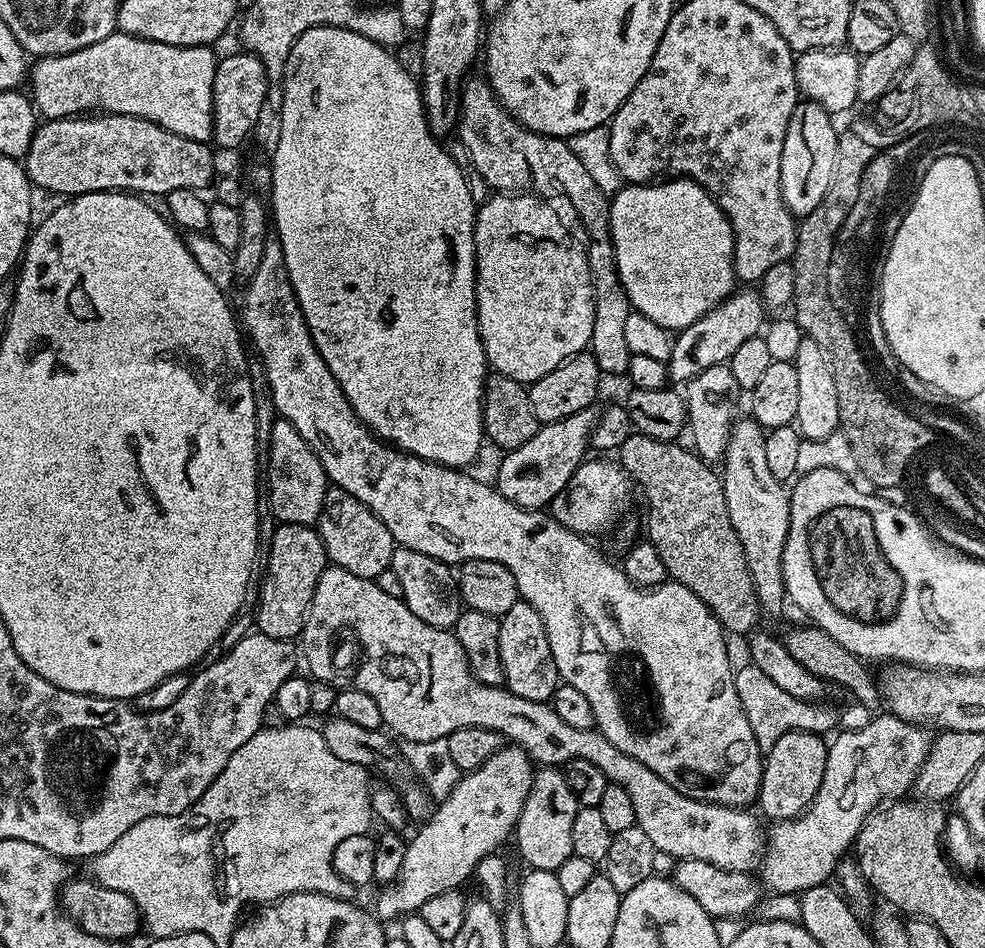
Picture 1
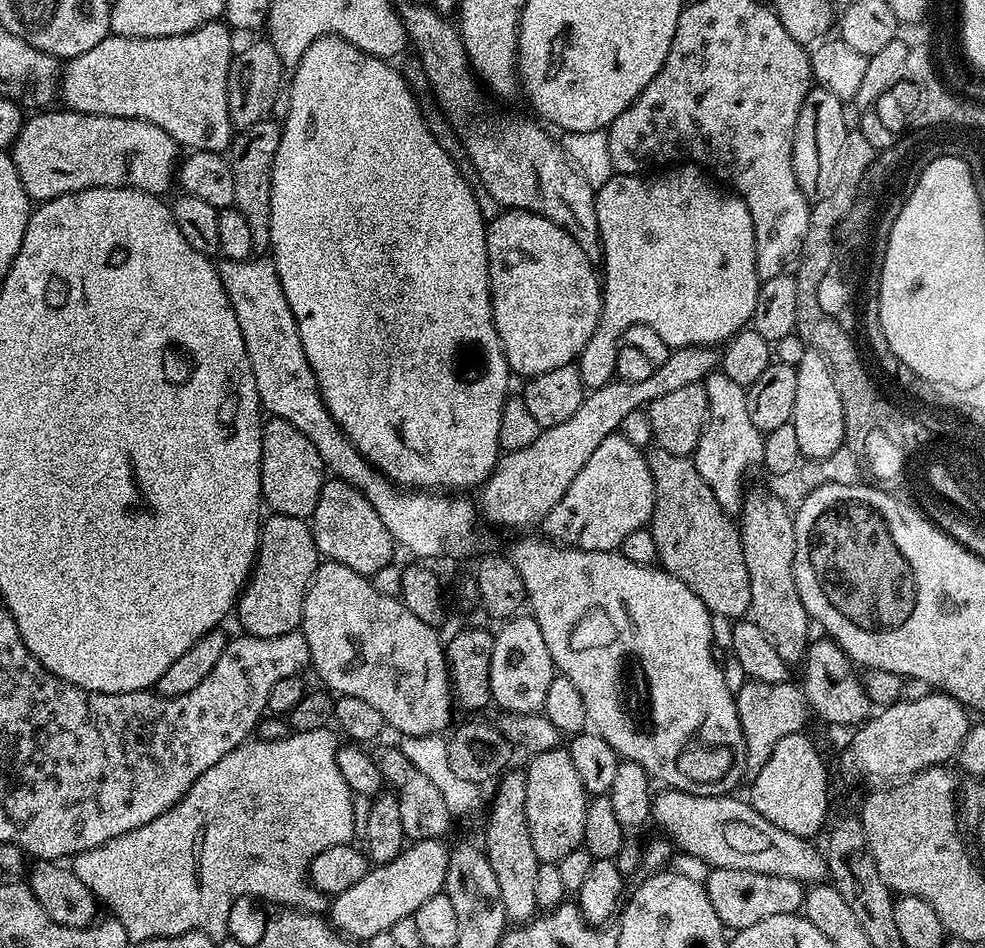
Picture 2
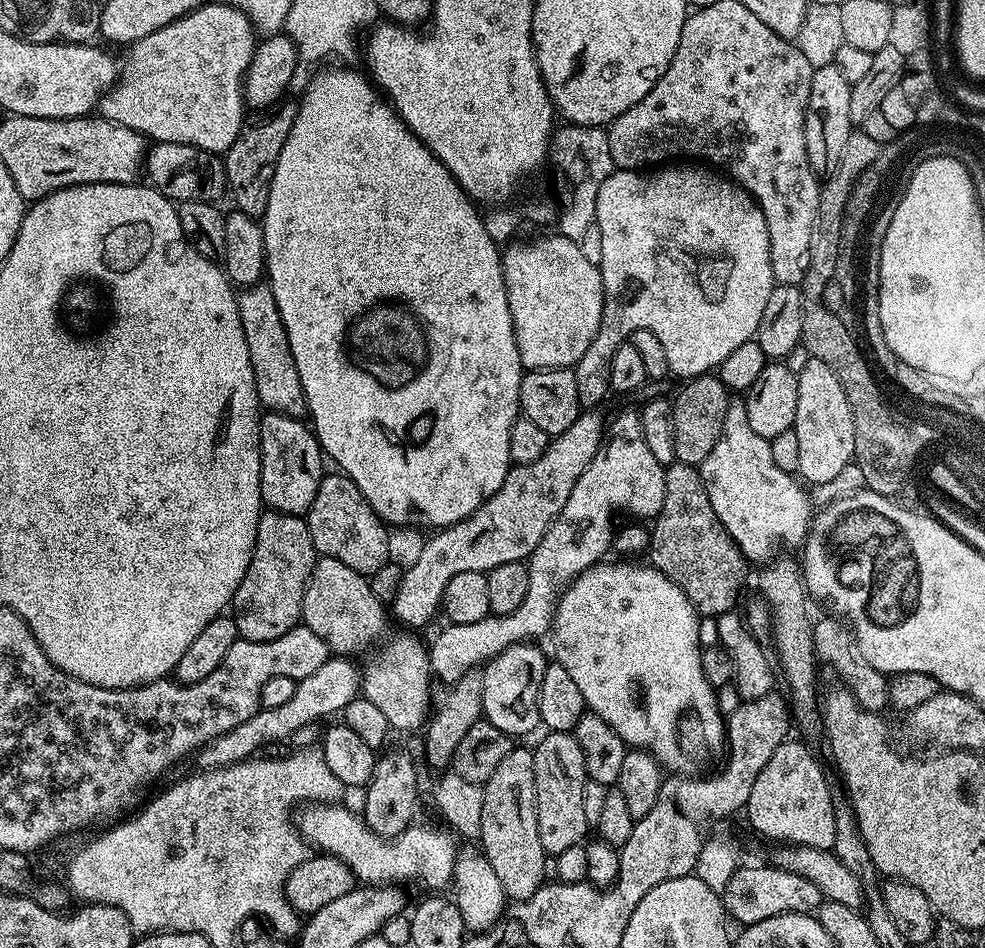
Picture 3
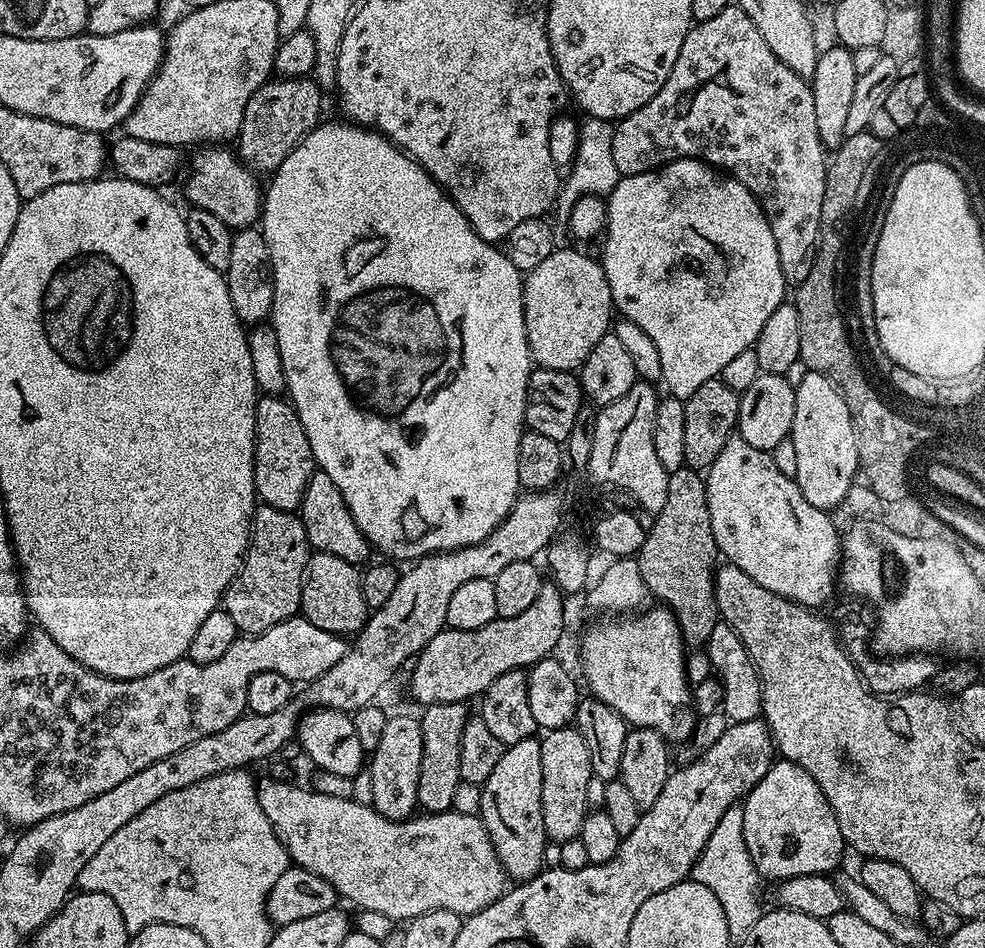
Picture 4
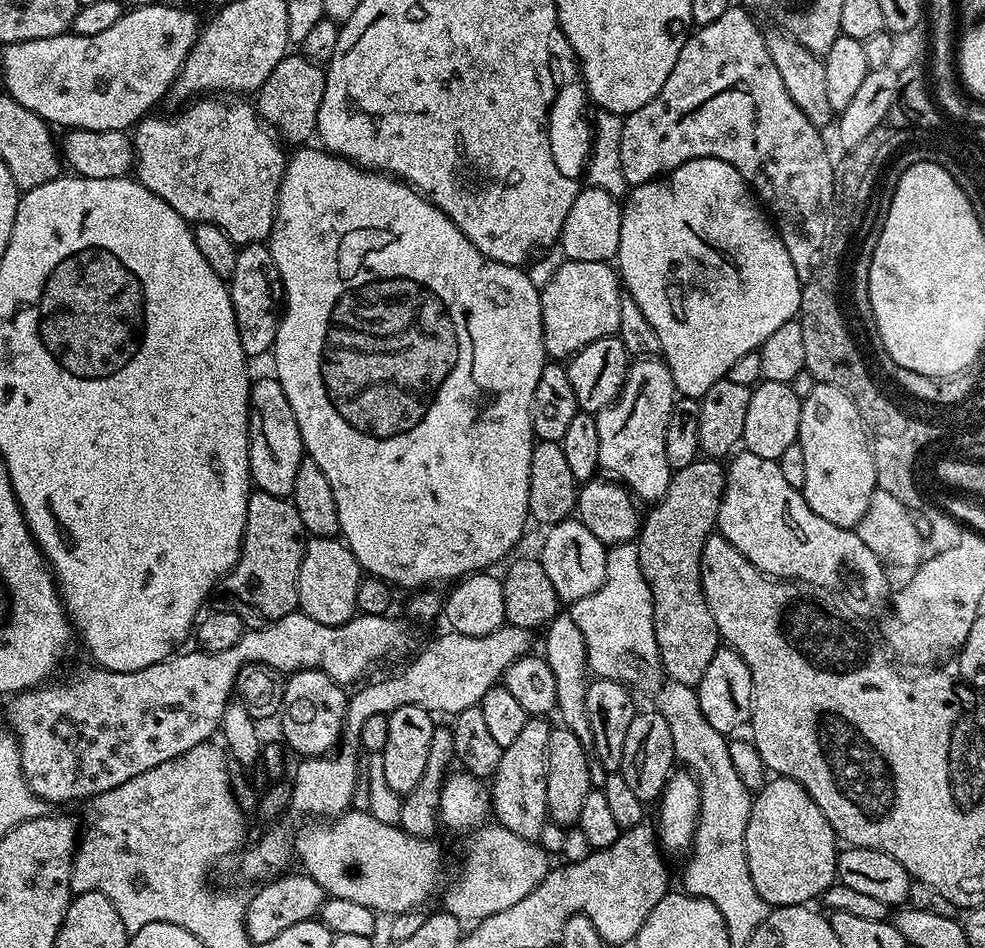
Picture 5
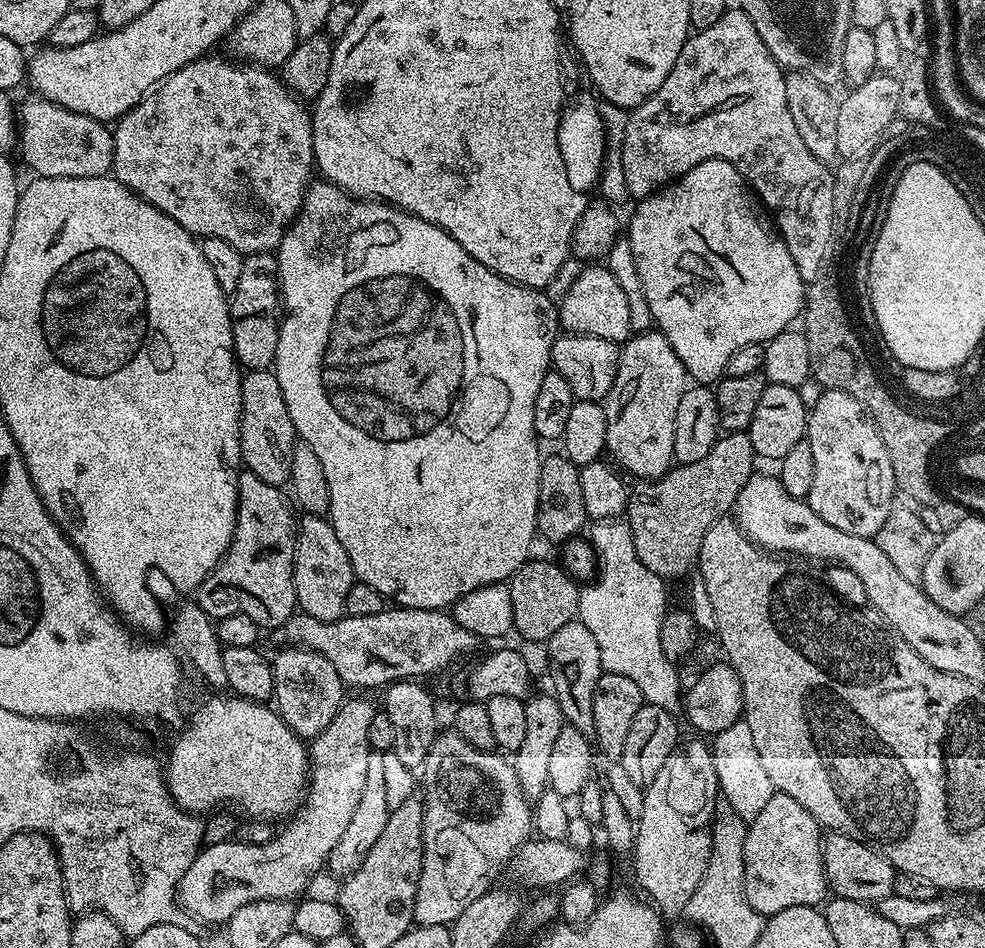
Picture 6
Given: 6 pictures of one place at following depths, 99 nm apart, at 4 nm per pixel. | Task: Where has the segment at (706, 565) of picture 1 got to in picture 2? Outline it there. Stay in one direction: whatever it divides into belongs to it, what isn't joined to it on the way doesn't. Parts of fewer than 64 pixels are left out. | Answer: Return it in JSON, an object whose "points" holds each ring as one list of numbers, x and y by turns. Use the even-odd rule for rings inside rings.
{"points":[[653,447,647,458,656,495,650,531,659,567,690,586,713,617,743,617,750,602,750,574,746,574,737,521,718,506,714,490,710,490,689,457]]}

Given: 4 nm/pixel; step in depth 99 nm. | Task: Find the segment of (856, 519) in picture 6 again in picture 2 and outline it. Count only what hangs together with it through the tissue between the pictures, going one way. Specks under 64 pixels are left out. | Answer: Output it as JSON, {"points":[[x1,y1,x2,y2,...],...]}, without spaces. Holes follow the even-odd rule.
{"points":[[805,350,802,362,798,362,794,367,798,387,794,389,794,414,790,422,794,426,794,431,798,433,801,457,821,460,846,444,843,406,838,396,838,386,834,386,832,371,822,354]]}

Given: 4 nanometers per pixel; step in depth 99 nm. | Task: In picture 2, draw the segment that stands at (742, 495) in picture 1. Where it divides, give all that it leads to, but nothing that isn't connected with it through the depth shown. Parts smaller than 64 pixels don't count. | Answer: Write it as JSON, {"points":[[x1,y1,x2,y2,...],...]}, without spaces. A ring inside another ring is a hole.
{"points":[[749,491,744,497,744,507,738,513,738,524,740,529,740,541,742,542,742,554,746,558,746,574,750,574,750,602,748,603,747,615,756,623,758,630,762,630,762,634,766,634,766,638,770,638,770,646,774,646,774,650,778,650,778,654,789,664,796,666,796,663,804,656,804,651,808,648,808,624,810,625,810,617,806,606,802,606,802,594,798,594,798,586,794,578,794,554,796,553,796,522,793,513,788,512,788,508,775,496,772,492,752,492]]}

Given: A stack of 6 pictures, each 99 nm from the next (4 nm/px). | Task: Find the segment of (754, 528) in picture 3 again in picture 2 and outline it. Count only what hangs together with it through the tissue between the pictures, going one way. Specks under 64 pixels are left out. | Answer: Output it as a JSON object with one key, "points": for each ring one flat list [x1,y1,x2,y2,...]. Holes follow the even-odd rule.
{"points":[[715,371,703,381,708,398,708,421,704,427,702,438,694,453,694,463,698,474,706,478,710,490,714,490,714,498,718,498,718,506,729,514,739,513,744,507,746,488,740,483,748,476,752,467,759,465,764,458,764,438,750,422,748,409,748,393,731,378,726,378,722,371]]}

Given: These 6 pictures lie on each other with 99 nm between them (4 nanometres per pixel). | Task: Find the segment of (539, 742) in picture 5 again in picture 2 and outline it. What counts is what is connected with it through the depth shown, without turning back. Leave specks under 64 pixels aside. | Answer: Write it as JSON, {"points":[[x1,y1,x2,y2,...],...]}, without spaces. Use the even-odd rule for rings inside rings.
{"points":[[505,771,495,785,496,793,492,796,482,847,494,869,494,878,498,878,505,917,513,925,523,926,538,912,537,881,541,860,534,854,530,826,526,826,526,778,523,771,512,771]]}

